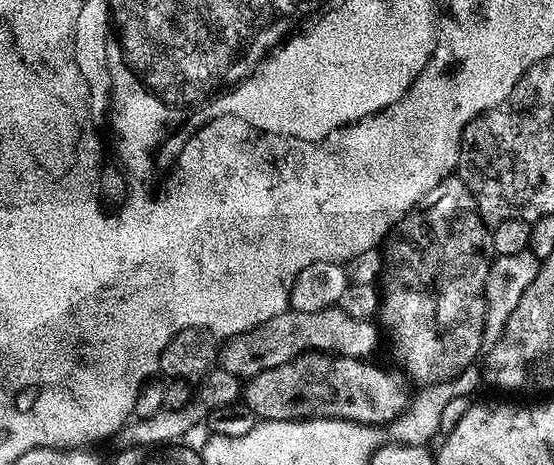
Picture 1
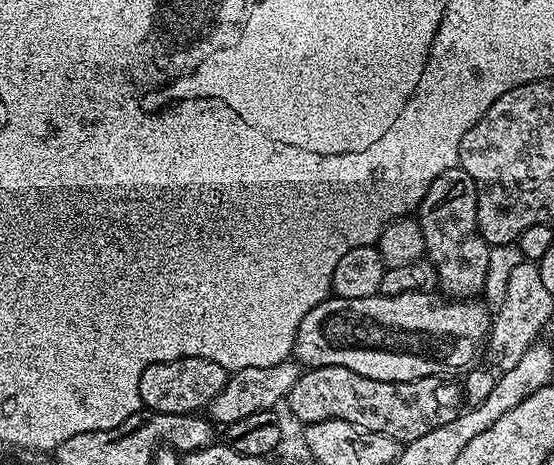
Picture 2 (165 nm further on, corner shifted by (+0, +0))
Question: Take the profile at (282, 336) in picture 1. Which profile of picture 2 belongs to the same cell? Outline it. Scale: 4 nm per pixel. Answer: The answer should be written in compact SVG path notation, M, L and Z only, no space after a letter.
M432 292L366 298L332 296L302 318L290 352L308 368L346 366L346 370L366 378L410 382L467 369L475 361L476 351L481 351L489 328L489 309L476 298L447 300Z

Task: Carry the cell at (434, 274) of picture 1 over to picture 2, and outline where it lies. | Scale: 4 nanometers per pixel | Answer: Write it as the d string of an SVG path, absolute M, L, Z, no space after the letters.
M457 166L434 178L420 203L418 221L426 258L436 268L439 291L448 298L479 297L486 282L490 246L476 225L476 187L464 168Z

